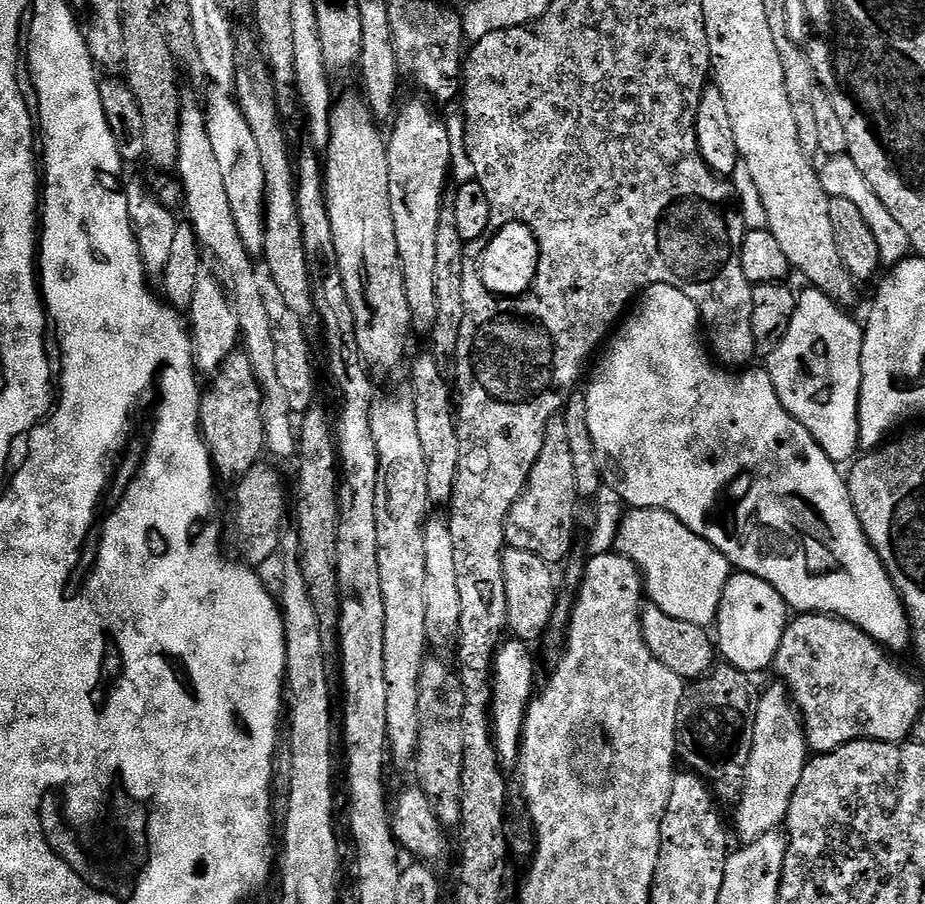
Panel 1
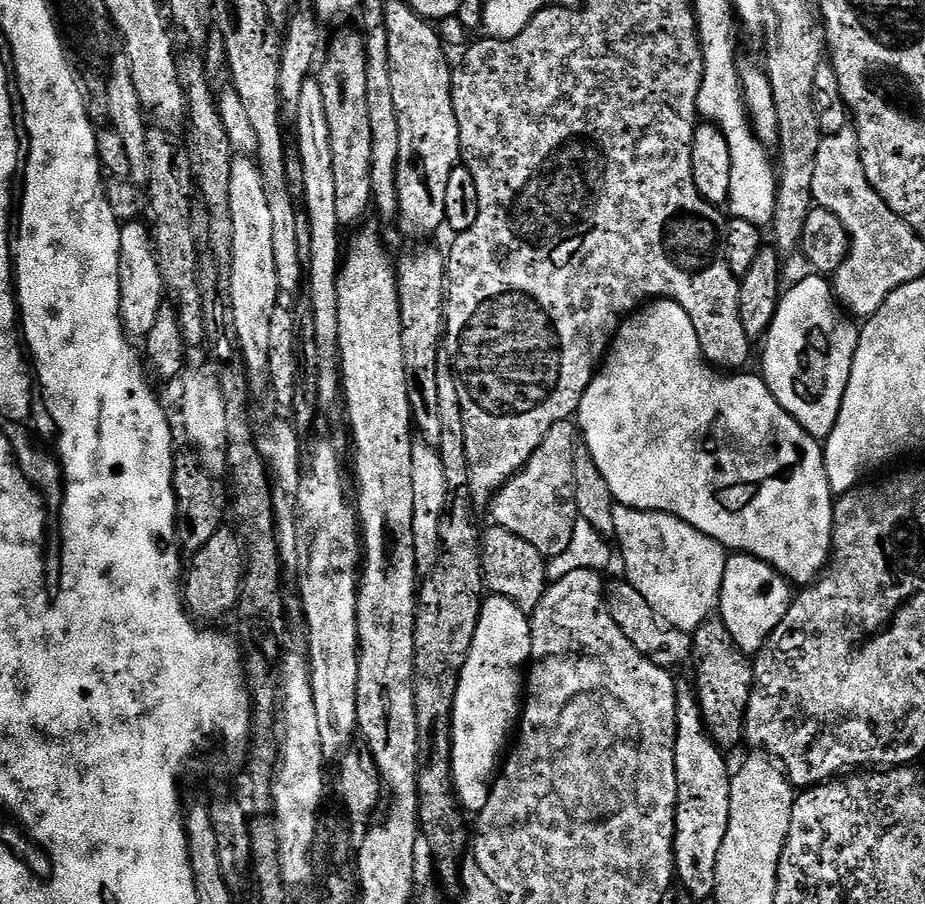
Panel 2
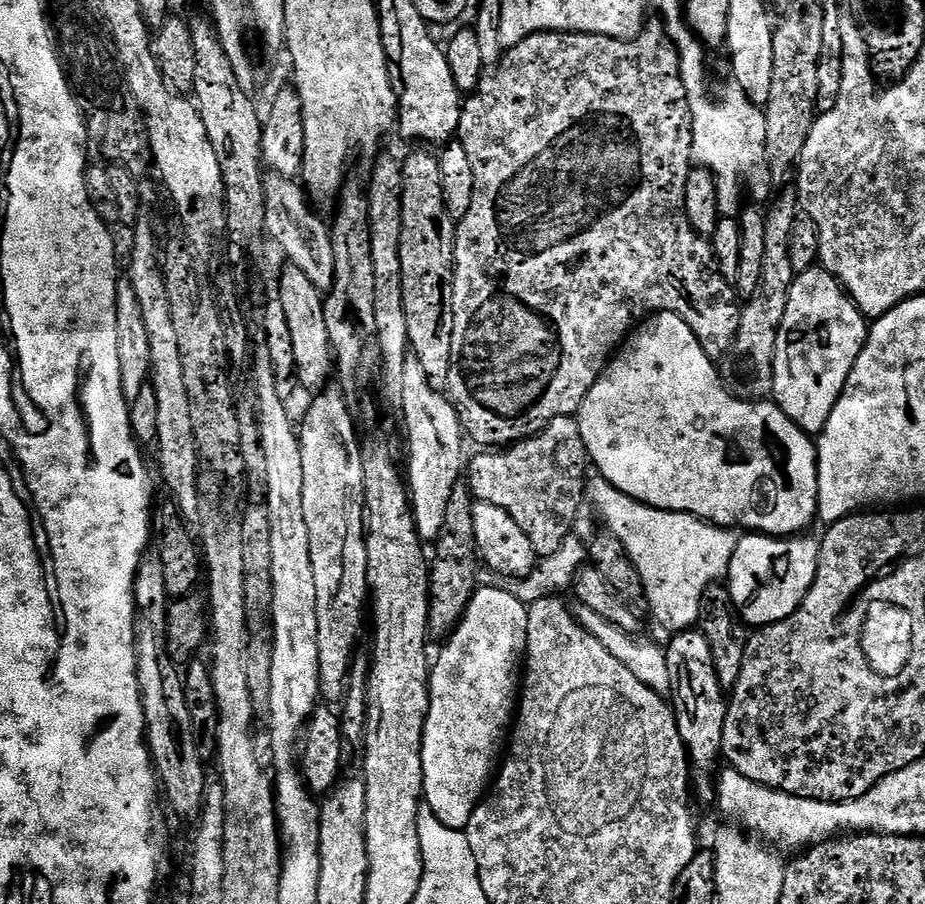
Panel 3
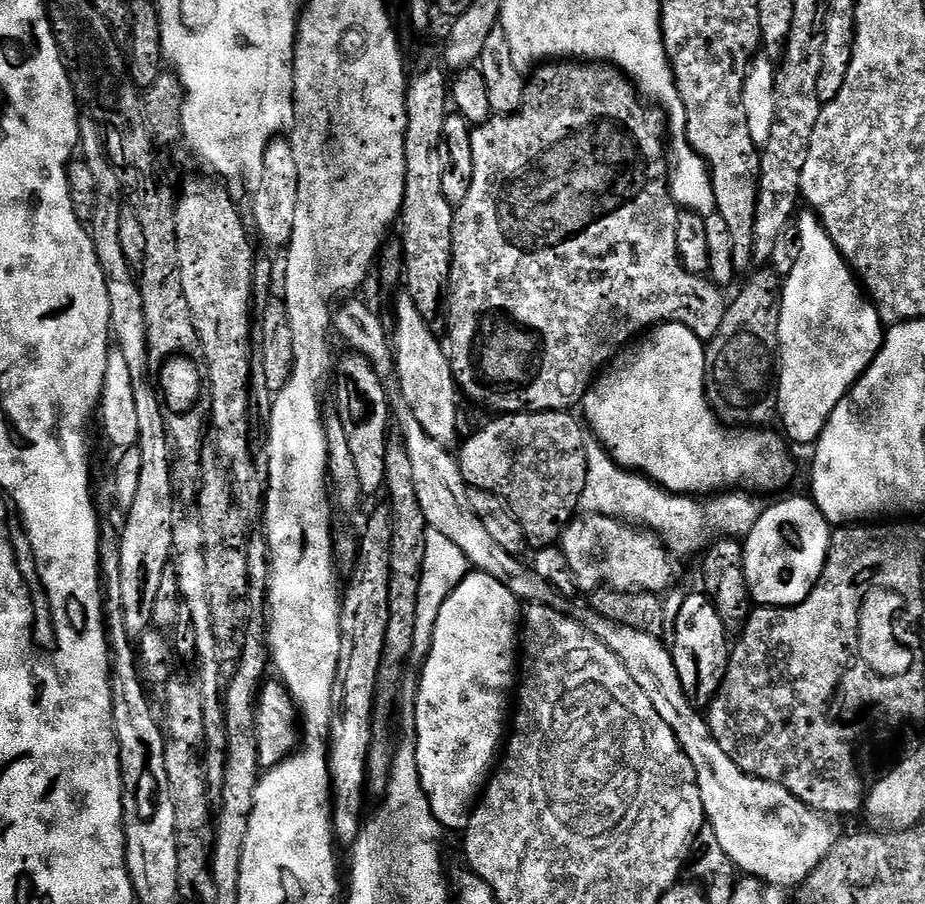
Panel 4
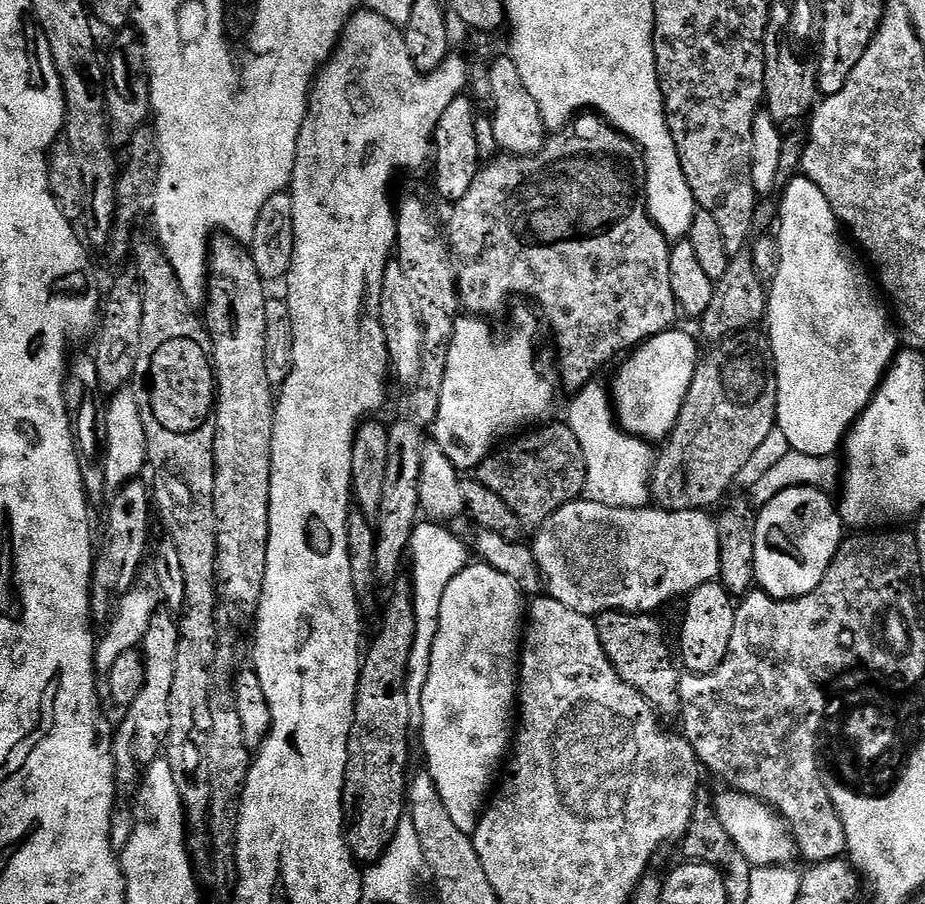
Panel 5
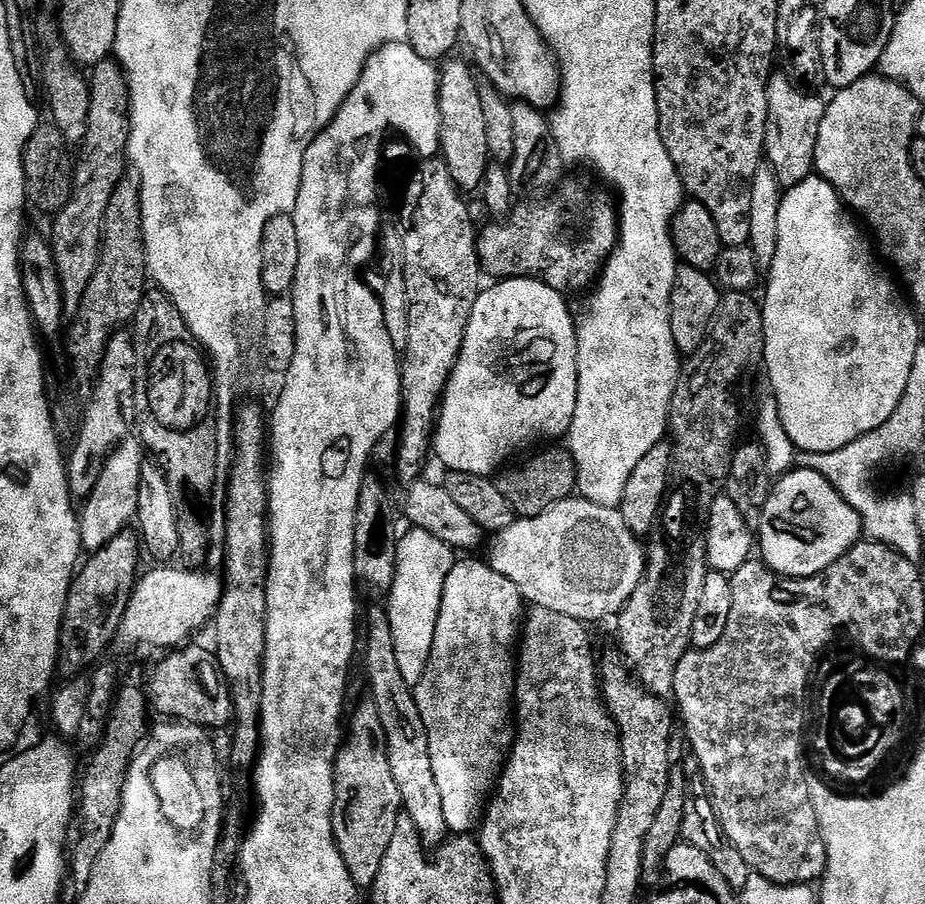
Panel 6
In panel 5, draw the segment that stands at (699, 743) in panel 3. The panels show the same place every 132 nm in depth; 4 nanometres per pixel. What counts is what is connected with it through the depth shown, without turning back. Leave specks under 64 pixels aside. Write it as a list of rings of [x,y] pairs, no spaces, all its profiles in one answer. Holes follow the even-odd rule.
[[[713,582],[688,593],[686,603],[684,621],[680,624],[679,663],[688,672],[712,672],[720,665],[722,658],[726,658],[726,650],[730,650],[730,634],[734,634],[736,617],[734,598],[721,584]]]

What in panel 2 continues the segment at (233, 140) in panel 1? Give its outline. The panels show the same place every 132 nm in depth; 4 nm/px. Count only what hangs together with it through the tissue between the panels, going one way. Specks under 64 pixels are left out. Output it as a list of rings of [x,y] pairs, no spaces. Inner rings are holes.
[[[237,155],[230,166],[230,218],[233,220],[233,268],[230,274],[229,302],[237,327],[239,352],[248,367],[249,379],[256,383],[265,383],[270,358],[270,318],[278,307],[278,298],[282,293],[278,286],[278,270],[274,270],[274,221],[270,215],[268,189],[262,182],[262,174],[257,161],[252,156]]]

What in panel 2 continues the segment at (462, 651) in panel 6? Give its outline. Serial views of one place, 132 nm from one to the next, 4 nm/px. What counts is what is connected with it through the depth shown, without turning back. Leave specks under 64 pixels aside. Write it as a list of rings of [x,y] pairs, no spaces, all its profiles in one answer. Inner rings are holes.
[[[489,595],[480,605],[478,630],[474,630],[474,642],[460,671],[452,707],[452,791],[465,813],[478,814],[490,798],[502,757],[520,718],[522,673],[531,658],[529,613],[506,598]]]

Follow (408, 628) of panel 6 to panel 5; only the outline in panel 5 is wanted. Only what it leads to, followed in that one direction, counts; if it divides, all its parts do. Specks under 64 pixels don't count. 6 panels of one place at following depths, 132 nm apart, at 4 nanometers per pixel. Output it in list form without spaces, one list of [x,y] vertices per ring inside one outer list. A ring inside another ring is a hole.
[[[432,520],[419,521],[411,536],[408,560],[412,562],[412,595],[415,602],[415,638],[407,662],[406,700],[409,707],[411,729],[418,732],[422,724],[422,690],[430,674],[430,654],[437,634],[442,597],[446,587],[470,562],[468,546],[454,536],[445,525]]]

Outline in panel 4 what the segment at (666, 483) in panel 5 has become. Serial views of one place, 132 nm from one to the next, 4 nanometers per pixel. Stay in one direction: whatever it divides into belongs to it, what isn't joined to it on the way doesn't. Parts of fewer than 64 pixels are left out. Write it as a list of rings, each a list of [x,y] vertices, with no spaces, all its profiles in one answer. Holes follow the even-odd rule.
[[[771,266],[757,267],[751,276],[744,289],[733,300],[731,297],[718,334],[706,344],[704,386],[708,390],[708,402],[717,418],[737,428],[771,425],[768,423],[777,419],[780,403],[778,357],[784,293],[782,277]]]

